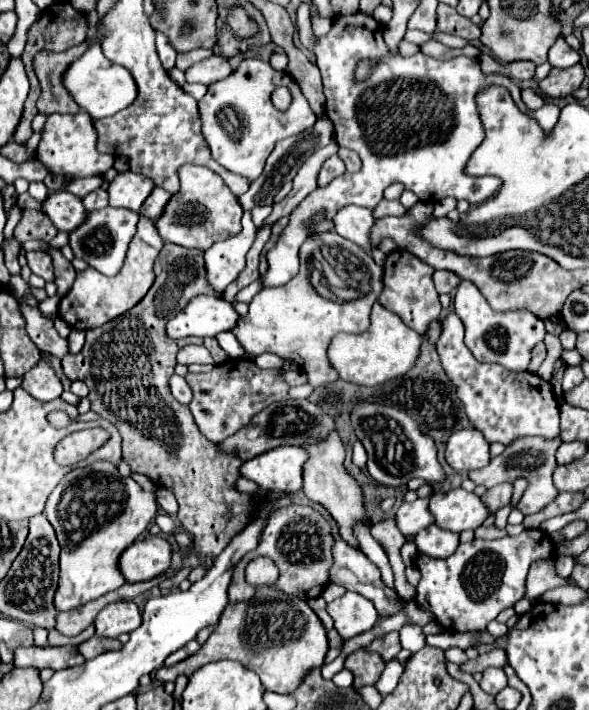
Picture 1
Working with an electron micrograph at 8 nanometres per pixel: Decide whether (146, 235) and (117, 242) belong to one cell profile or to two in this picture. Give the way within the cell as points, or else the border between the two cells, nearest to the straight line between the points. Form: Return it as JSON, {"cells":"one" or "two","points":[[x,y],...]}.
{"cells":"two","points":[[89,266],[102,273],[102,275],[107,276],[114,276],[120,272],[129,249],[129,244],[137,232],[139,214]]}

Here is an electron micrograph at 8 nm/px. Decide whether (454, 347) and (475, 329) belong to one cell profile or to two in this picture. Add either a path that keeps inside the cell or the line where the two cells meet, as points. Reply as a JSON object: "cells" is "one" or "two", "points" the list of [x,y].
{"cells":"two","points":[[454,311],[464,324],[465,344],[476,358],[476,361],[498,364],[508,369],[508,371],[516,373],[528,371]]}

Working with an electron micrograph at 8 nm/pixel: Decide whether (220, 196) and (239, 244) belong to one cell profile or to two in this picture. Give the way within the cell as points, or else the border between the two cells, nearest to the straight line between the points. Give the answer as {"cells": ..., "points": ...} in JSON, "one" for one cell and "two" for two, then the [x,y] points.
{"cells":"two","points":[[205,252],[214,243],[226,240],[227,238],[230,238],[231,236],[240,233],[240,231],[242,230],[241,220],[243,217],[243,212]]}

